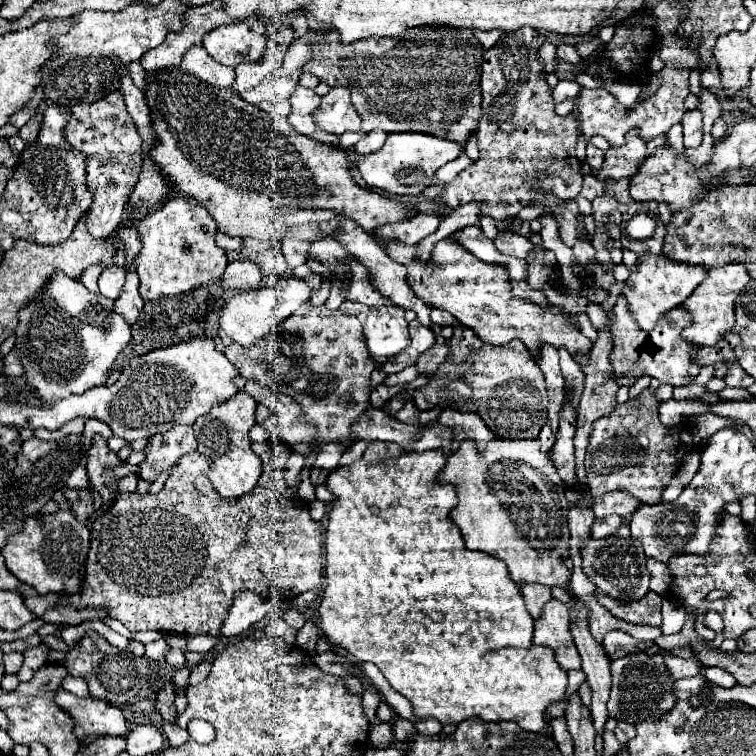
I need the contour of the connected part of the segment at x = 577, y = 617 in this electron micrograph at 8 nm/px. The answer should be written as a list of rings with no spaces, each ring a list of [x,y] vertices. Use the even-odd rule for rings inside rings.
[[[574,605],[570,611],[570,625],[574,643],[578,647],[578,653],[582,657],[582,671],[586,673],[586,683],[592,689],[592,719],[596,733],[604,733],[604,723],[608,719],[606,701],[610,693],[610,661],[604,657],[604,649],[600,643],[596,643],[588,631],[588,611],[582,605]]]

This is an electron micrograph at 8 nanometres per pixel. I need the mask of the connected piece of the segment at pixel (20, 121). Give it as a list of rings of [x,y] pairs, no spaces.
[[[36,91],[36,95],[32,97],[32,101],[28,101],[18,113],[14,113],[14,117],[10,117],[10,123],[8,125],[12,125],[12,127],[22,127],[32,115],[34,115],[34,111],[36,111],[36,107],[38,107],[38,103],[40,103],[40,99],[42,99],[42,91]]]

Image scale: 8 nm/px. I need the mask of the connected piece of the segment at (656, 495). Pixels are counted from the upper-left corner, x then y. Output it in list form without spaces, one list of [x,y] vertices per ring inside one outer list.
[[[648,387],[636,399],[628,399],[628,401],[616,405],[616,409],[610,415],[594,421],[590,441],[586,447],[586,461],[584,461],[586,479],[588,479],[588,487],[590,487],[592,495],[602,495],[602,493],[610,493],[610,491],[628,491],[642,503],[654,505],[662,499],[662,493],[670,485],[670,481],[680,475],[684,455],[690,451],[702,453],[706,441],[700,439],[698,435],[694,435],[690,431],[690,427],[684,427],[684,425],[668,427],[668,425],[660,423],[658,407],[660,407],[660,401],[656,399],[656,391],[652,391]]]

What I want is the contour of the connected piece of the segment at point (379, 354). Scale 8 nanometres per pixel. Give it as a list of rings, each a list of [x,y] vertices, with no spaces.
[[[396,305],[368,307],[368,311],[362,313],[362,327],[368,353],[374,361],[390,359],[410,345],[404,309]]]

